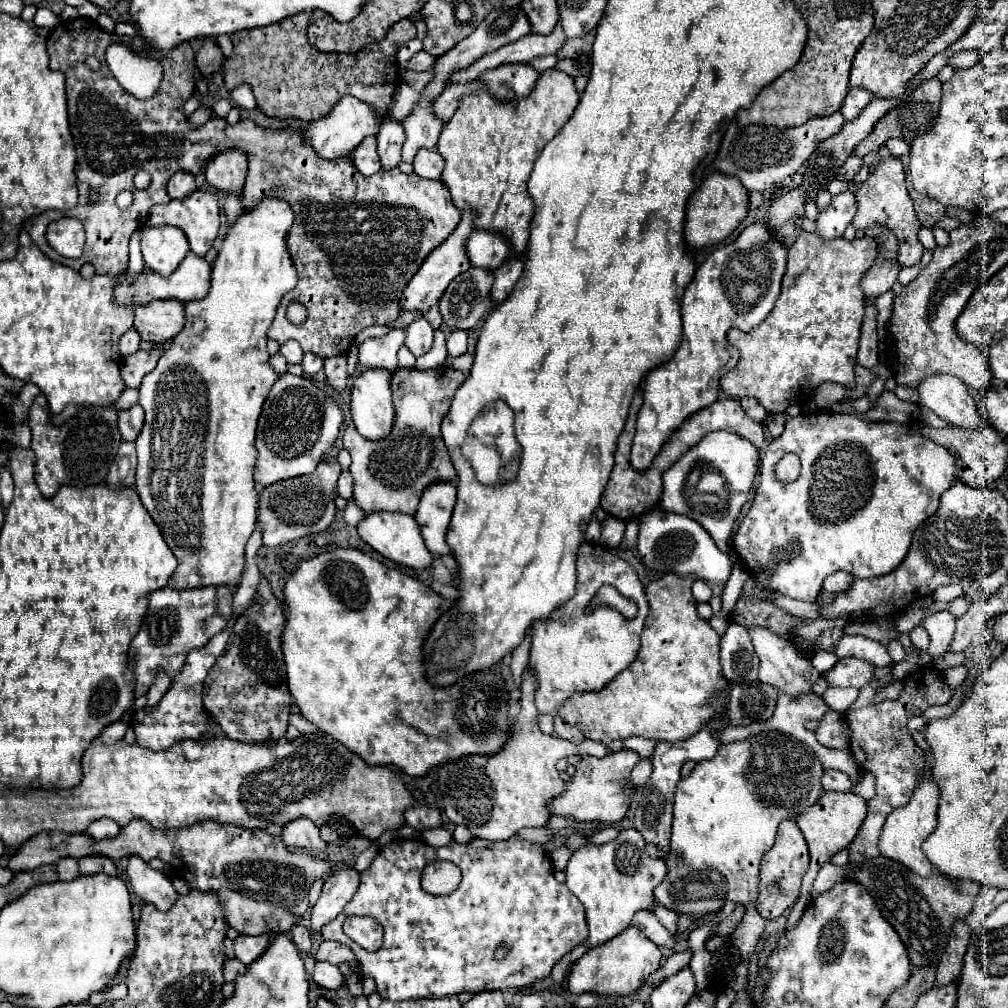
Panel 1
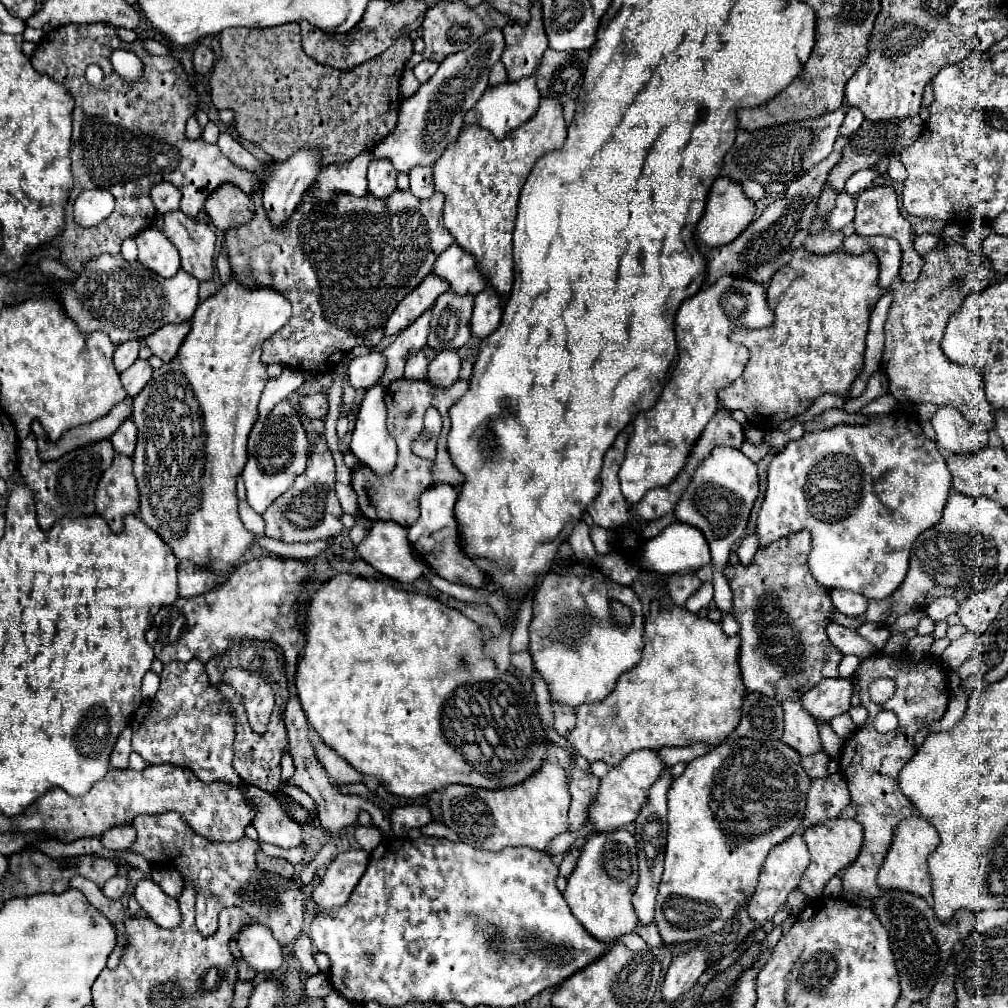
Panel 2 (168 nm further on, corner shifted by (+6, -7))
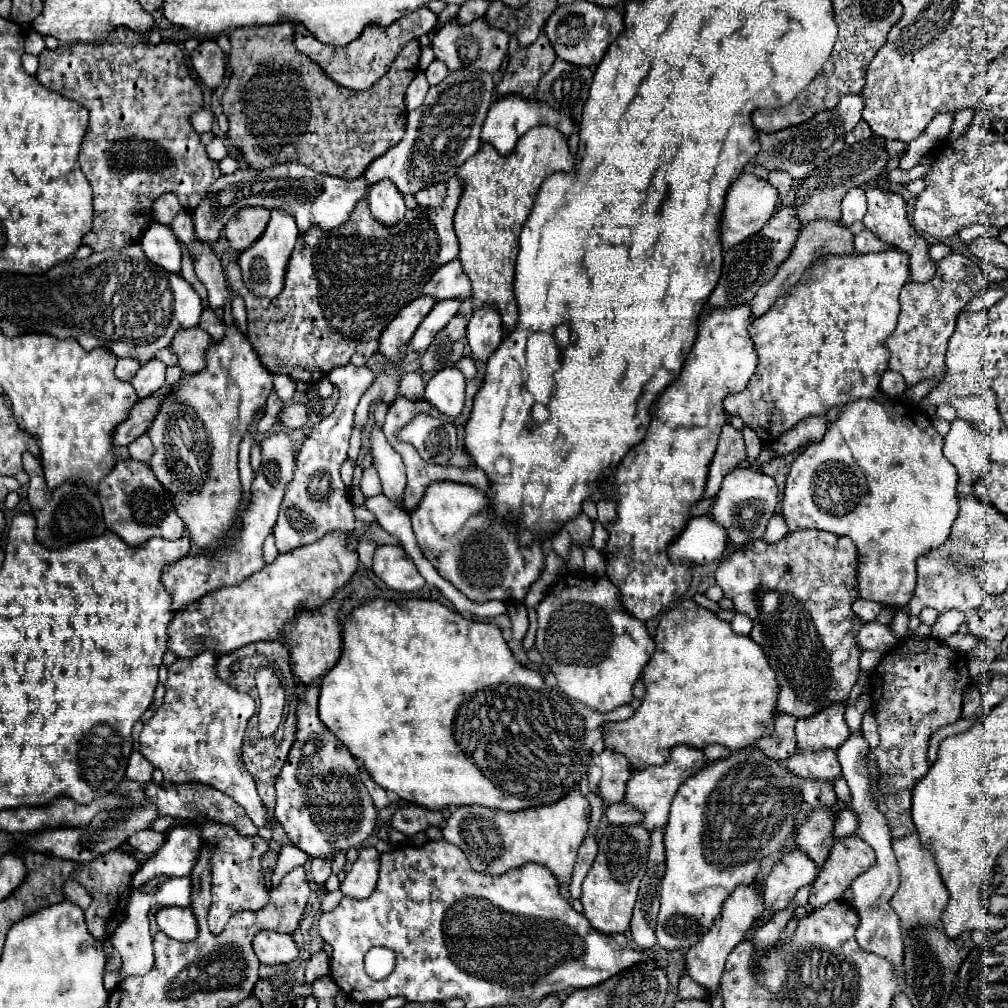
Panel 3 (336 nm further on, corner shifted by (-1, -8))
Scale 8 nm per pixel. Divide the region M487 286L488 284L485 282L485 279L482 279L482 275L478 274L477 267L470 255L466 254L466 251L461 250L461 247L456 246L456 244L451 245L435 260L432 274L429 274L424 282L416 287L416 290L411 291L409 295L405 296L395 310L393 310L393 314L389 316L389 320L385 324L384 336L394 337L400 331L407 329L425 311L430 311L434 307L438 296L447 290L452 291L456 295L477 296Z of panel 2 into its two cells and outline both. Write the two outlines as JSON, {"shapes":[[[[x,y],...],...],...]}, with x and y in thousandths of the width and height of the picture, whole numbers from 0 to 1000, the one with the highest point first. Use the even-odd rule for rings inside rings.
{"shapes":[[[[452,242],[434,255],[429,266],[429,273],[445,282],[445,288],[452,293],[473,294],[484,282],[474,272],[470,258]]],[[[426,272],[421,280],[402,294],[390,308],[390,312],[386,313],[382,321],[381,333],[391,334],[397,328],[404,326],[422,309],[427,309],[435,294],[443,288],[445,288],[445,282],[441,278]]]]}

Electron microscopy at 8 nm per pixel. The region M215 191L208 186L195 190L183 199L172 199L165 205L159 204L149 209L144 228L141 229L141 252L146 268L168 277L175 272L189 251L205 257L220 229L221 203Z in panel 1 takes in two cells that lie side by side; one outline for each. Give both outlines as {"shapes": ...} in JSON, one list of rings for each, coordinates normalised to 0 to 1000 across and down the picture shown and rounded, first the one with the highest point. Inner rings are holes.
{"shapes":[[[[206,185],[200,188],[193,188],[189,193],[182,197],[171,197],[170,200],[164,203],[158,202],[150,205],[143,225],[167,223],[178,226],[179,229],[183,230],[183,234],[186,234],[188,249],[193,250],[196,254],[203,255],[205,249],[210,246],[218,227],[217,210],[219,201],[213,193],[213,189],[212,187]]],[[[161,223],[140,227],[140,250],[145,266],[159,274],[172,272],[188,249],[186,234],[178,226]]]]}

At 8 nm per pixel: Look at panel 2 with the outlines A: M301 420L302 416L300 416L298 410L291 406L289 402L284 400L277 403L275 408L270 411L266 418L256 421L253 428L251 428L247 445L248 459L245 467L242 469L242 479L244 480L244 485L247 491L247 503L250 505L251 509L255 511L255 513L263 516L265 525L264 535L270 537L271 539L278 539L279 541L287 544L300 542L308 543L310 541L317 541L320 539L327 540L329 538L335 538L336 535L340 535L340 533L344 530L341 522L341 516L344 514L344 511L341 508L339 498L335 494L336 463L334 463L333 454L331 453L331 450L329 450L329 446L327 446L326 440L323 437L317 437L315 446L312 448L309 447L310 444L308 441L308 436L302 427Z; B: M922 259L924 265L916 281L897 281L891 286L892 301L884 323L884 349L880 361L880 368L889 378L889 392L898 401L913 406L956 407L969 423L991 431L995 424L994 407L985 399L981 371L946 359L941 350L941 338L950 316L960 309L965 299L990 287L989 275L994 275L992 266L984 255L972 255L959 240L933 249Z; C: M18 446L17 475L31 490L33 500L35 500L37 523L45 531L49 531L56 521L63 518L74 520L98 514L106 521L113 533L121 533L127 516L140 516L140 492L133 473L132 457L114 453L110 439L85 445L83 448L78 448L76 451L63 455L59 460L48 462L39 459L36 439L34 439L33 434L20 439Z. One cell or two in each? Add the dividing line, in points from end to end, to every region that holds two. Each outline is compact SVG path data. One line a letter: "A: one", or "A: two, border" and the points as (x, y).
A: two, border (309, 447), (305, 470), (294, 479), (288, 489), (262, 515)
B: one
C: two, border (116, 454), (96, 484), (93, 495), (96, 513)

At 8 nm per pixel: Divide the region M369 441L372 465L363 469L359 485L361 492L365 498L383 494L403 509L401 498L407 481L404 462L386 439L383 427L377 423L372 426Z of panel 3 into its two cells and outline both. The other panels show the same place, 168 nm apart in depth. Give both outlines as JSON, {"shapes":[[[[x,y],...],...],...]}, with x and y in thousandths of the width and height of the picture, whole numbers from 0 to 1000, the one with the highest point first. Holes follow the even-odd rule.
{"shapes":[[[[372,420],[367,429],[367,450],[369,461],[378,476],[379,490],[384,492],[395,504],[400,505],[398,494],[403,482],[402,461],[397,450],[383,436],[380,424]]],[[[370,462],[360,465],[360,470],[356,482],[362,494],[367,494],[379,490],[378,476],[377,473],[375,473],[374,466],[371,465]]]]}

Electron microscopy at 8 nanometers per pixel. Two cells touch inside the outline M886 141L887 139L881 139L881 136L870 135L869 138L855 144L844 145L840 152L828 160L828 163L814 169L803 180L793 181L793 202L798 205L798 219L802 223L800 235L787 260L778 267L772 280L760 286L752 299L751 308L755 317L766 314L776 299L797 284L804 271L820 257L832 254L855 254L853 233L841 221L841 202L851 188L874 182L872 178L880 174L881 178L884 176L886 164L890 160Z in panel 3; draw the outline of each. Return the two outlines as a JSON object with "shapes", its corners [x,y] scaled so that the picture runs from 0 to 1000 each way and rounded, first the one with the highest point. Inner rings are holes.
{"shapes":[[[[863,134],[862,137],[848,141],[845,144],[837,144],[821,159],[816,165],[807,169],[807,171],[797,177],[797,179],[787,180],[788,201],[792,203],[792,217],[796,225],[800,225],[803,219],[810,217],[825,218],[826,221],[834,219],[834,200],[844,187],[853,186],[856,183],[867,181],[865,177],[877,175],[878,167],[883,159],[883,153],[879,149],[880,138],[874,135]]],[[[810,217],[803,219],[800,225],[795,225],[794,233],[786,250],[782,253],[780,259],[772,265],[772,268],[766,278],[754,284],[750,294],[746,297],[745,306],[746,312],[749,314],[754,314],[766,305],[770,297],[778,293],[781,288],[786,286],[787,283],[792,281],[798,269],[803,266],[811,257],[815,254],[821,253],[837,253],[848,252],[846,231],[842,225],[837,224],[835,219],[826,221],[825,218]]]]}

